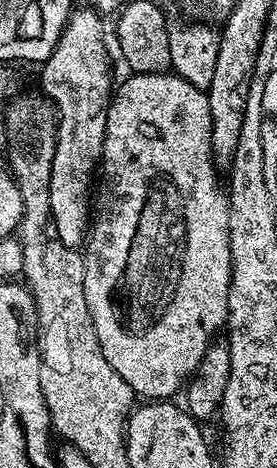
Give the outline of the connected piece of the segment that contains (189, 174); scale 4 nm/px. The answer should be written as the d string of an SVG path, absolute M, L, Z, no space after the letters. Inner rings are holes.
M173 71L165 73L135 73L116 89L107 113L107 131L104 135L100 164L102 202L97 202L92 217L92 228L84 245L86 270L84 271L84 295L88 299L88 311L94 320L96 339L100 339L102 357L112 363L112 371L132 387L142 399L170 399L193 378L206 355L206 349L227 328L230 315L230 281L233 279L233 253L230 250L230 199L227 190L218 182L220 170L212 155L212 111L208 107L206 90L198 89L187 79Z

